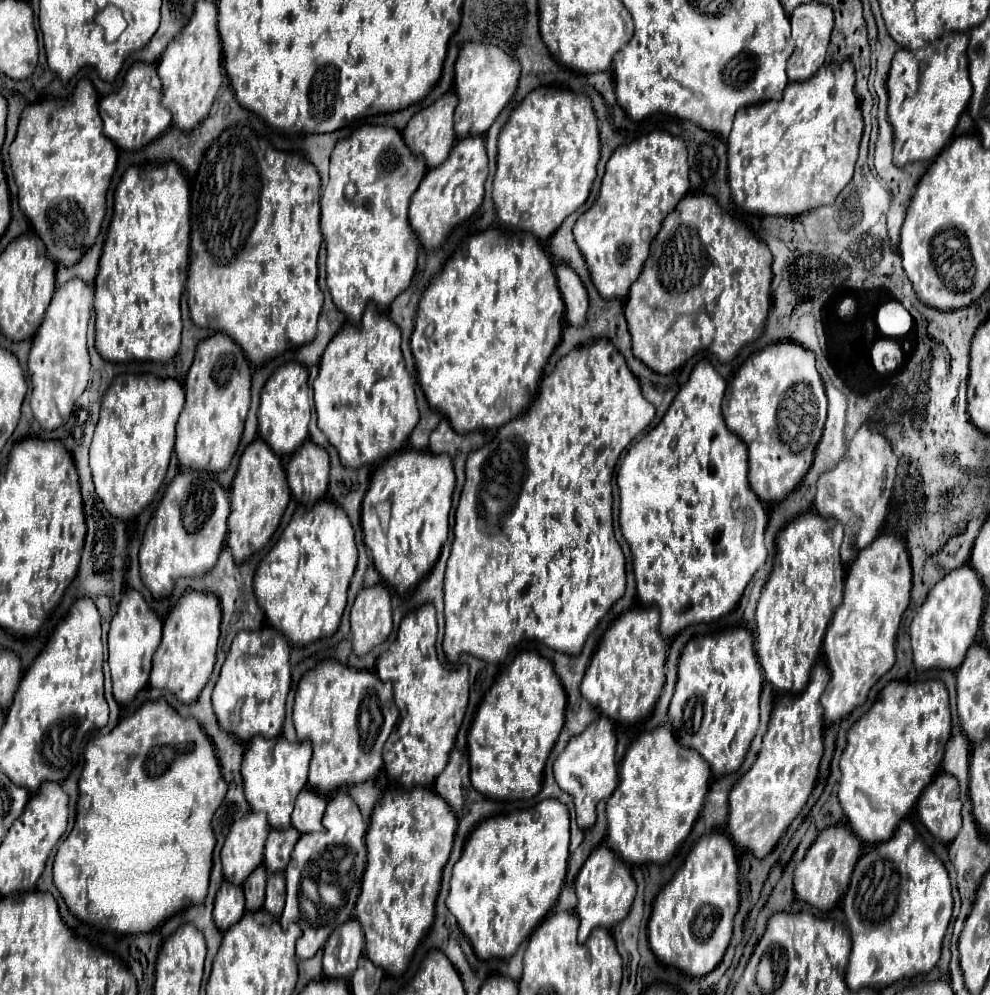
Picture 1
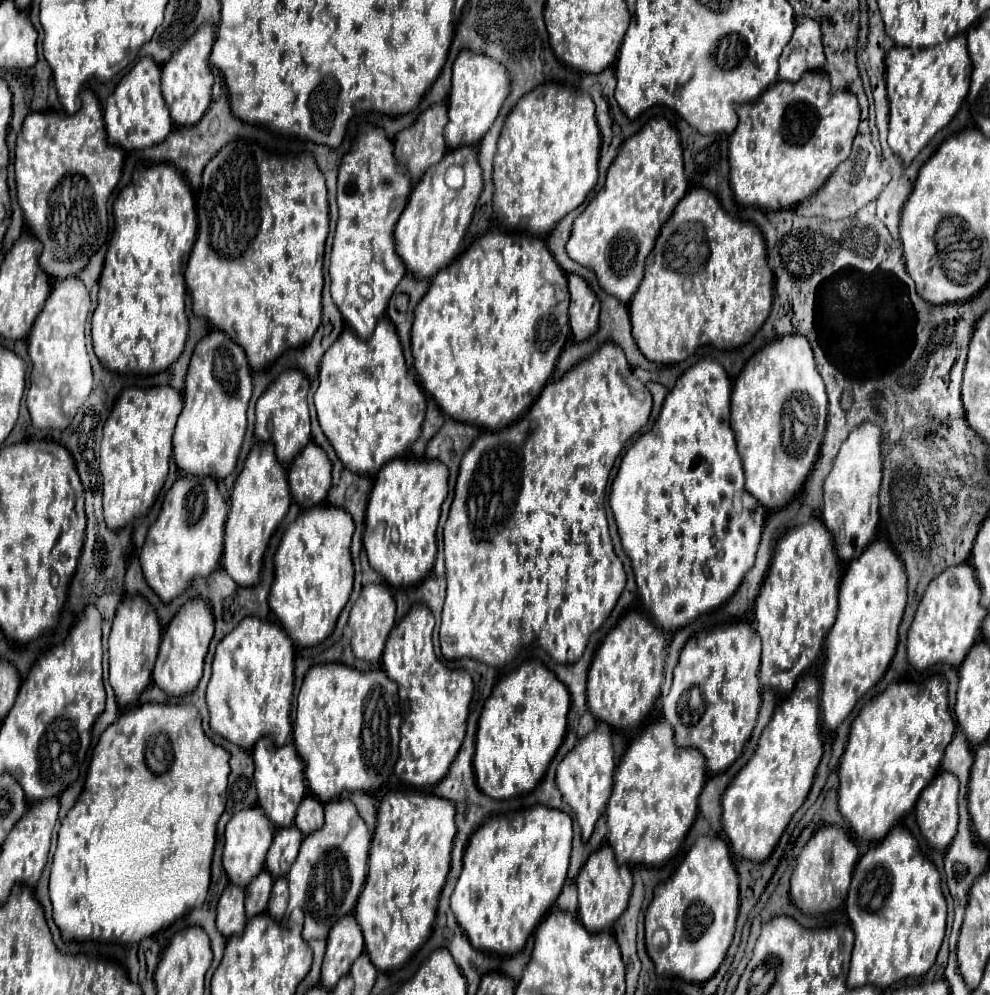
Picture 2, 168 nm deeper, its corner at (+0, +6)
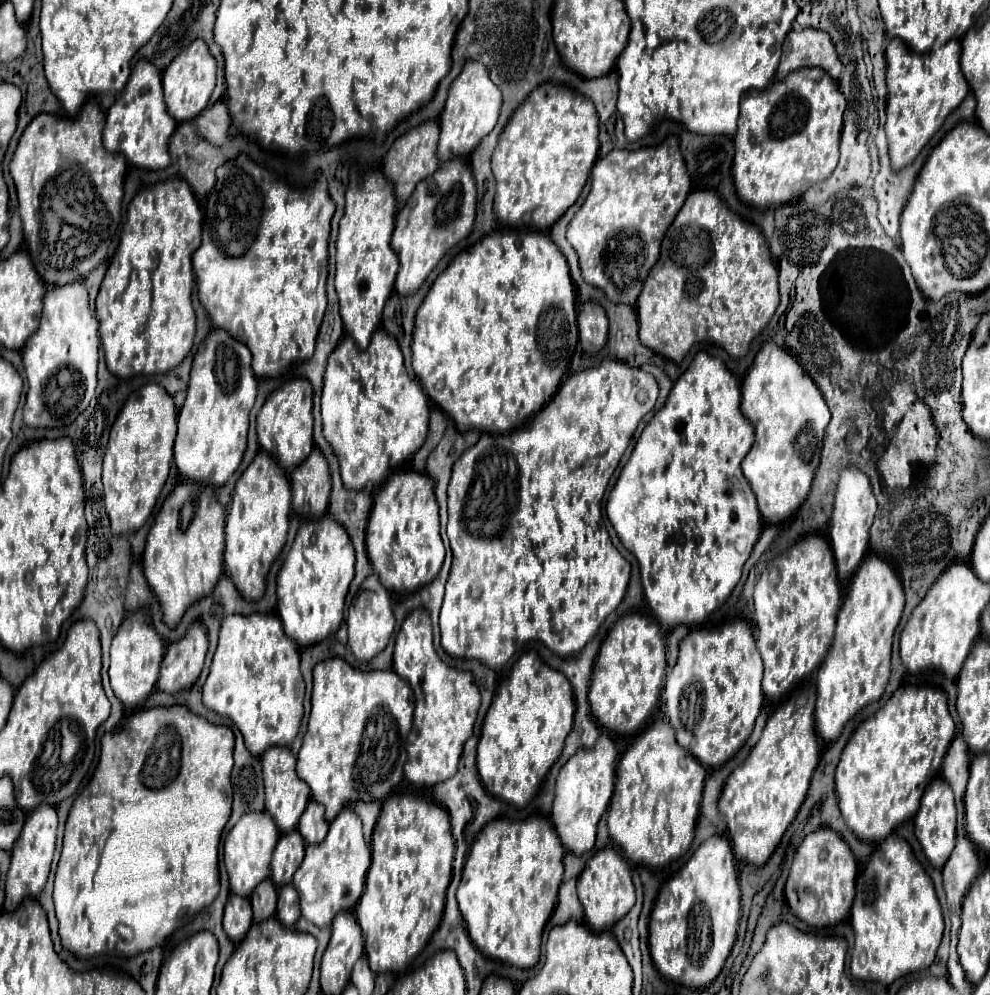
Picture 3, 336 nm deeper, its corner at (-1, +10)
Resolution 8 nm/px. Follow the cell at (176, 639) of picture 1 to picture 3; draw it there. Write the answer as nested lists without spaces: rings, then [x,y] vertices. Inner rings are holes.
[[[195,623],[189,627],[183,639],[167,647],[157,687],[171,695],[189,689],[203,669],[205,653],[207,653],[205,627],[201,623]]]

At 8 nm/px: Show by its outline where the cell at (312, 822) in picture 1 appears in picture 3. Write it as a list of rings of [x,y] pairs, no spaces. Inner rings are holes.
[[[311,801],[305,809],[305,813],[301,815],[301,823],[299,823],[299,833],[305,839],[307,845],[313,843],[321,843],[321,839],[325,839],[329,829],[329,823],[325,823],[323,819],[323,807],[315,801]]]

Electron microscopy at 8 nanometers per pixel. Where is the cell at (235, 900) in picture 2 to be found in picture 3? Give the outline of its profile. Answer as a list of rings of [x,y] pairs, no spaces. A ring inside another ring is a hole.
[[[231,893],[227,907],[225,907],[225,917],[223,917],[223,929],[225,929],[227,937],[233,943],[241,943],[241,939],[245,939],[251,923],[253,923],[253,917],[251,917],[249,899]]]

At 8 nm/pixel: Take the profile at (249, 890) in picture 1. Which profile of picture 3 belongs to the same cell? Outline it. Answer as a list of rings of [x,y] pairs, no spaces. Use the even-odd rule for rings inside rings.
[[[265,879],[251,895],[253,905],[253,921],[261,923],[261,919],[269,919],[277,911],[277,887],[271,879]]]

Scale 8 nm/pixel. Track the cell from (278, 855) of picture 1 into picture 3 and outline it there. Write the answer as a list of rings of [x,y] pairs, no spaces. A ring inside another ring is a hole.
[[[291,831],[281,835],[273,859],[271,859],[271,879],[277,883],[277,887],[283,887],[285,883],[291,883],[293,873],[301,865],[301,859],[305,857],[305,841],[301,839],[299,831]]]

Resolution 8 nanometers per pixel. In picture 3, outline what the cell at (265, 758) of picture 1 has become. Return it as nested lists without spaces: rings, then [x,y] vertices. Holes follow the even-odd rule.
[[[269,747],[261,757],[261,763],[263,763],[263,781],[265,781],[265,811],[273,817],[281,833],[295,831],[301,811],[305,811],[307,803],[311,801],[307,783],[297,777],[295,755],[289,751],[289,747]]]

